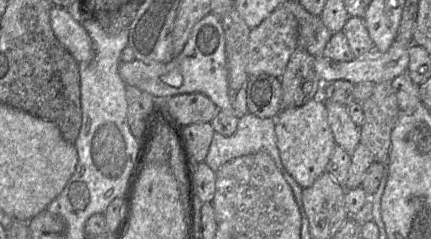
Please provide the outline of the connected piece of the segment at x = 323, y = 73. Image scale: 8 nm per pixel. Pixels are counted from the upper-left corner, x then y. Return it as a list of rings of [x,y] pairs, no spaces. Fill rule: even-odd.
[[[394,41],[386,52],[373,51],[364,58],[339,62],[325,57],[315,57],[314,70],[323,85],[337,80],[353,84],[370,81],[389,81],[407,70],[410,46]]]

